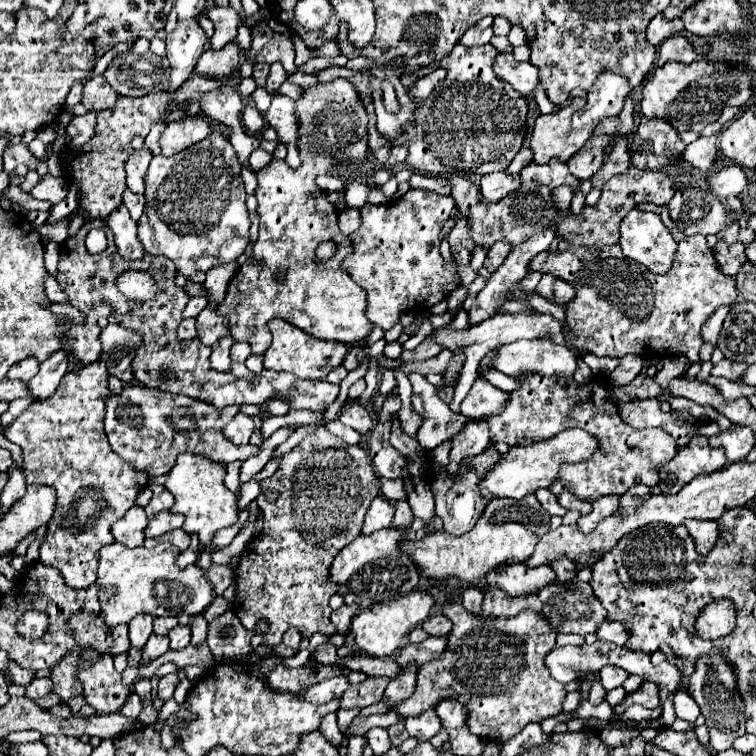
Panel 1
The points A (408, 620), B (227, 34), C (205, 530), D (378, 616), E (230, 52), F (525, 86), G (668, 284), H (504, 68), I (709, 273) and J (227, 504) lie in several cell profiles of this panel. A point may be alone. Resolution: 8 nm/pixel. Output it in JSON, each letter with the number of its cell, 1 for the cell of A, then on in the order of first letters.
{"A":1,"B":2,"C":3,"D":1,"E":4,"F":5,"G":6,"H":5,"I":6,"J":3}

